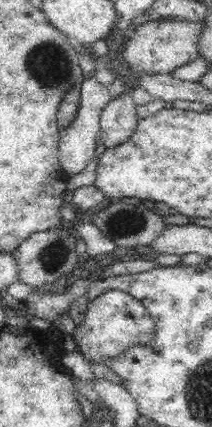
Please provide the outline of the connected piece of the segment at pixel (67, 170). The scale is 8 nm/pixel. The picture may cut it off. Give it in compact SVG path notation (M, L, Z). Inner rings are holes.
M87 76L85 81L81 84L81 102L77 111L75 120L64 131L61 131L60 137L60 155L59 162L61 163L66 179L82 173L88 163L93 160L94 151L97 147L97 136L100 131L100 124L98 123L102 110L111 100L108 94L108 87L98 83L95 78Z

